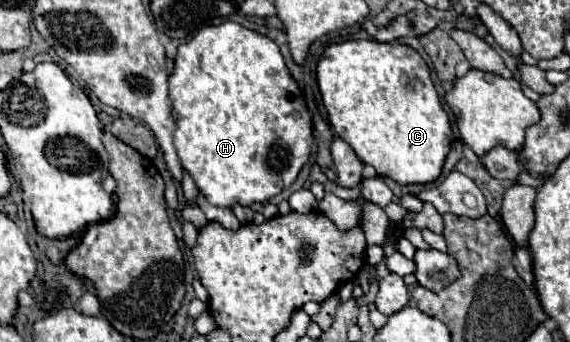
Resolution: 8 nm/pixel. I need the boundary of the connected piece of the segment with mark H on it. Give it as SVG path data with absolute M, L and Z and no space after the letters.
M225 21L221 25L203 27L191 41L179 45L177 57L175 57L175 69L169 75L169 97L171 97L171 103L173 103L173 115L175 115L175 123L177 123L177 129L173 133L173 141L175 141L177 155L181 159L181 167L191 175L199 193L205 195L205 199L211 205L217 205L217 207L223 207L223 209L233 209L233 205L249 207L253 203L265 203L267 199L271 199L273 195L277 195L285 187L289 187L295 181L295 177L299 175L301 167L309 159L311 143L313 143L311 113L305 107L305 101L303 101L303 97L297 89L297 83L289 75L289 69L287 69L287 65L285 65L285 61L279 53L279 47L269 37L265 37L261 33L255 33L255 31L249 31L249 29L241 27L239 23Z

